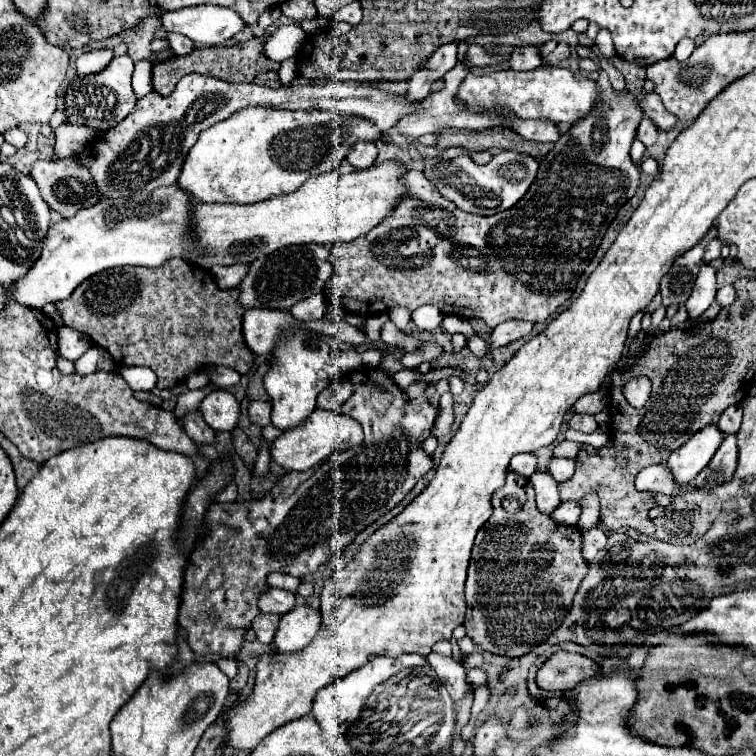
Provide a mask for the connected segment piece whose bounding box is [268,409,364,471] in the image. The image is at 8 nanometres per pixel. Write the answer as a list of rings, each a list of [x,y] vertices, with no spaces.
[[[316,409],[306,419],[306,423],[302,423],[300,427],[292,429],[292,431],[284,431],[278,439],[268,443],[268,449],[270,449],[270,457],[280,467],[284,467],[288,471],[306,471],[306,469],[312,469],[314,465],[322,463],[324,459],[328,459],[334,451],[360,445],[362,441],[364,441],[362,427],[352,417],[344,417],[338,413]]]

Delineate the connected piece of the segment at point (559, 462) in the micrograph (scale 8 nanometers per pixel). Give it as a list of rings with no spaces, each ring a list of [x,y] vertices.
[[[552,459],[548,471],[558,483],[568,481],[574,475],[574,459]]]

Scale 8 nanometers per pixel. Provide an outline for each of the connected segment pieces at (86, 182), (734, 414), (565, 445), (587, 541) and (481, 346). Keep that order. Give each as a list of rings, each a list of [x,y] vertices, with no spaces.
[[[74,157],[60,161],[36,161],[32,165],[32,179],[36,181],[42,199],[48,203],[48,207],[58,211],[62,217],[72,217],[76,215],[76,211],[92,207],[94,195],[96,203],[100,201],[100,193],[96,193],[96,183],[92,183],[88,169],[84,169],[84,165],[80,165]]]
[[[732,405],[726,409],[726,413],[722,413],[720,421],[718,421],[718,427],[722,433],[730,435],[730,433],[736,433],[740,429],[740,423],[742,423],[742,407],[740,405]]]
[[[562,441],[562,443],[556,445],[556,449],[554,449],[552,455],[554,457],[576,457],[578,451],[580,451],[578,443],[574,443],[574,441]]]
[[[592,528],[582,533],[582,557],[590,563],[600,549],[604,549],[607,536],[602,529]]]
[[[480,335],[468,339],[468,349],[478,357],[478,359],[484,359],[486,353],[488,353],[488,345],[484,343],[484,339]]]

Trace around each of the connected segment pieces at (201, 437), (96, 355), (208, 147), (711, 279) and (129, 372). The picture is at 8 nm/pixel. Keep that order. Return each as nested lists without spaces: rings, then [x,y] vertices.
[[[194,411],[186,417],[184,421],[184,427],[186,427],[186,435],[196,443],[196,445],[212,445],[214,443],[214,429],[210,429],[206,425],[206,421],[202,419],[200,411]]]
[[[90,347],[76,363],[74,363],[74,373],[78,375],[90,375],[96,371],[112,371],[114,361],[106,353],[106,349],[100,347]]]
[[[246,107],[200,133],[184,161],[178,185],[190,191],[200,203],[258,203],[296,191],[310,179],[312,173],[308,169],[314,169],[314,175],[334,171],[346,159],[352,145],[358,141],[378,141],[380,137],[382,133],[378,133],[372,121],[362,117],[348,117],[346,113],[332,113],[326,109],[282,111],[272,107]]]
[[[702,265],[694,289],[688,301],[684,303],[688,319],[698,319],[710,307],[714,297],[716,297],[716,271],[710,265]]]
[[[120,367],[120,375],[132,391],[150,391],[156,387],[157,376],[146,367]]]

